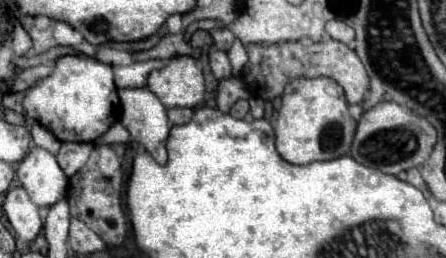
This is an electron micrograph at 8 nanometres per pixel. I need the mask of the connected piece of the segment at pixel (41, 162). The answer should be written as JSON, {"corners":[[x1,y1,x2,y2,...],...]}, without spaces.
{"corners":[[32,147,28,151,20,161,16,175,38,207,50,207,66,193,66,175,56,163,56,157,42,147]]}

